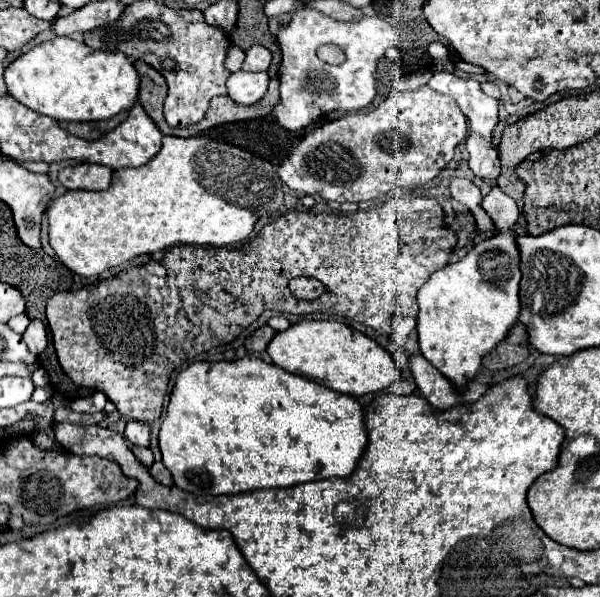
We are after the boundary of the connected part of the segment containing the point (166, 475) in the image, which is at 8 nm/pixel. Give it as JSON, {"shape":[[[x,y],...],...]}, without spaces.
{"shape":[[[154,463],[150,469],[150,475],[160,483],[160,485],[172,485],[172,475],[162,463]]]}

